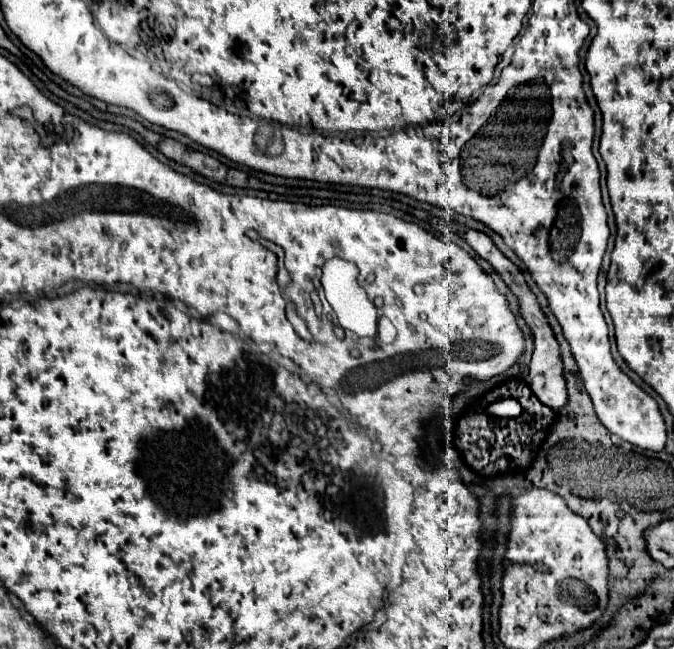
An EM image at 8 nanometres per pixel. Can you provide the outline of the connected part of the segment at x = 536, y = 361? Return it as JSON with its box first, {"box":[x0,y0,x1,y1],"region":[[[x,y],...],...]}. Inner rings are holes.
{"box":[519,310,567,410],"region":[[[519,310],[519,314],[523,316],[523,320],[527,322],[531,334],[533,334],[533,358],[529,364],[529,386],[533,390],[533,394],[549,408],[559,410],[565,406],[567,402],[567,388],[565,388],[565,378],[563,378],[563,364],[561,364],[561,354],[559,354],[559,344],[553,336],[553,330],[549,330],[547,318],[541,310]]]}

